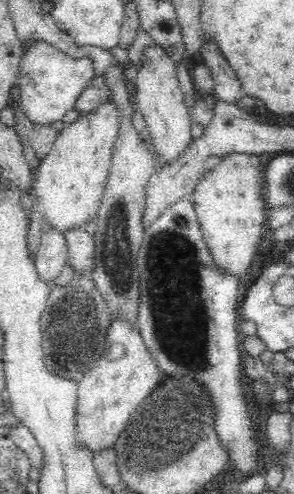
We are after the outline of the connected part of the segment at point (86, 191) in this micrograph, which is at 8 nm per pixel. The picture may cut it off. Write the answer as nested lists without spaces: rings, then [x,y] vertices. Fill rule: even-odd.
[[[113,102],[102,103],[95,111],[81,115],[72,123],[66,124],[58,131],[52,150],[41,160],[37,168],[37,178],[34,183],[33,210],[30,213],[30,230],[26,235],[26,245],[30,255],[37,253],[40,243],[40,233],[43,224],[49,224],[62,232],[68,229],[87,228],[89,222],[97,217],[101,199],[103,199],[106,181],[111,165],[111,151],[119,131],[119,114]]]

